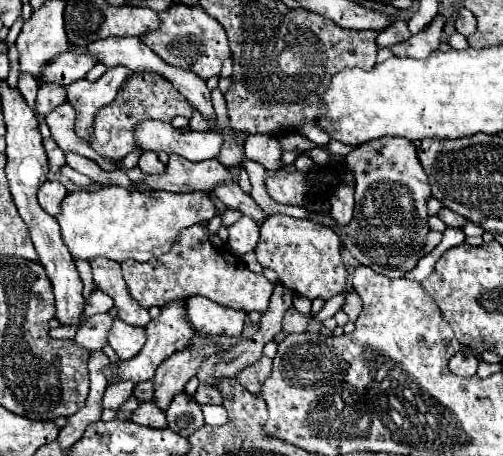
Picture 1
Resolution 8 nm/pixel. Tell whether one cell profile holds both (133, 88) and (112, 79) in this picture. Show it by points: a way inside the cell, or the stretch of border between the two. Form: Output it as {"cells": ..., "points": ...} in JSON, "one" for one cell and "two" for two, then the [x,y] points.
{"cells":"two","points":[[94,131],[93,126],[96,113],[102,107],[114,101],[118,91],[122,88],[123,82],[126,82],[126,79],[130,77],[131,72]]}

